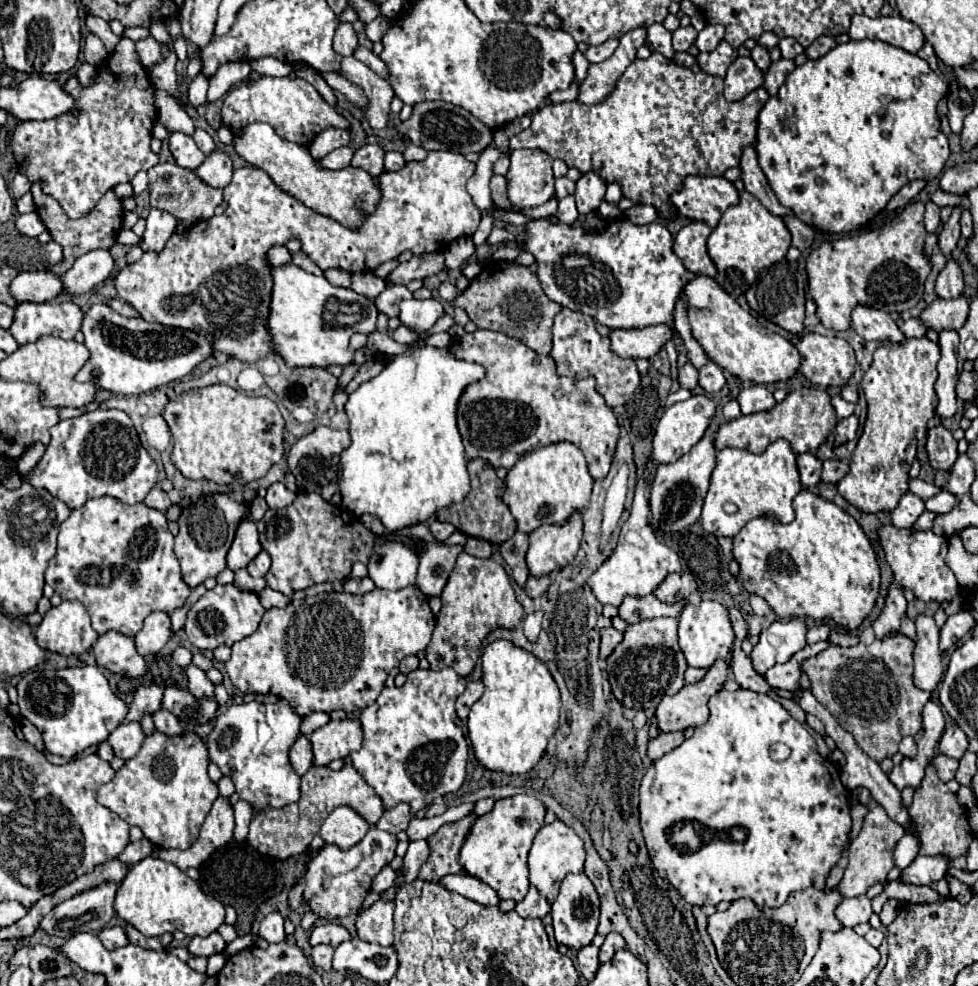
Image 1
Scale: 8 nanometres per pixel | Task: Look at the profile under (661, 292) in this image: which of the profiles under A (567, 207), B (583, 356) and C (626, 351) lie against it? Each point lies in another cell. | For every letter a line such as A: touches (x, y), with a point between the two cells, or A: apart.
A: touches (565, 223)
B: touches (580, 311)
C: touches (645, 327)

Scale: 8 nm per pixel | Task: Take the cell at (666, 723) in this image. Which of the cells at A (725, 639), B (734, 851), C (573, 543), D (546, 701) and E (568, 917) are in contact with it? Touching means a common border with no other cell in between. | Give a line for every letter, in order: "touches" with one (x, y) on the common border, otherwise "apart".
A: touches (715, 661)
B: touches (708, 708)
C: apart
D: apart
E: apart

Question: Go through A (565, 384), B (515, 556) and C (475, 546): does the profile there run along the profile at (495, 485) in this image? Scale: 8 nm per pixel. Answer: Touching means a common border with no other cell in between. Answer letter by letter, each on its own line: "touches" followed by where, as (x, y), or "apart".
A: touches (485, 461)
B: touches (507, 539)
C: touches (481, 539)

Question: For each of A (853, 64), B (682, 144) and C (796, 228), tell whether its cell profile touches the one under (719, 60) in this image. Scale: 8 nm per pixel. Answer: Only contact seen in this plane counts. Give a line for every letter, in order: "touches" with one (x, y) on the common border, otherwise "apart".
A: apart
B: touches (712, 75)
C: apart

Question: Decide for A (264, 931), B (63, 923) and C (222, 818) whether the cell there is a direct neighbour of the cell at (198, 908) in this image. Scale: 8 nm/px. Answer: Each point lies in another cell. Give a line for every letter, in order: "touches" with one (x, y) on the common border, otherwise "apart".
A: apart
B: touches (114, 900)
C: touches (171, 863)

